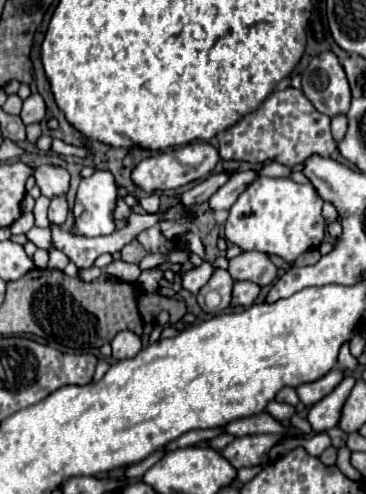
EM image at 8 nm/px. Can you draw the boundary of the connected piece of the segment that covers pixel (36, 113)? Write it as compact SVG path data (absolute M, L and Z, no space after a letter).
M31 94L23 102L21 120L23 120L23 124L39 124L43 118L45 118L45 102L39 94Z

